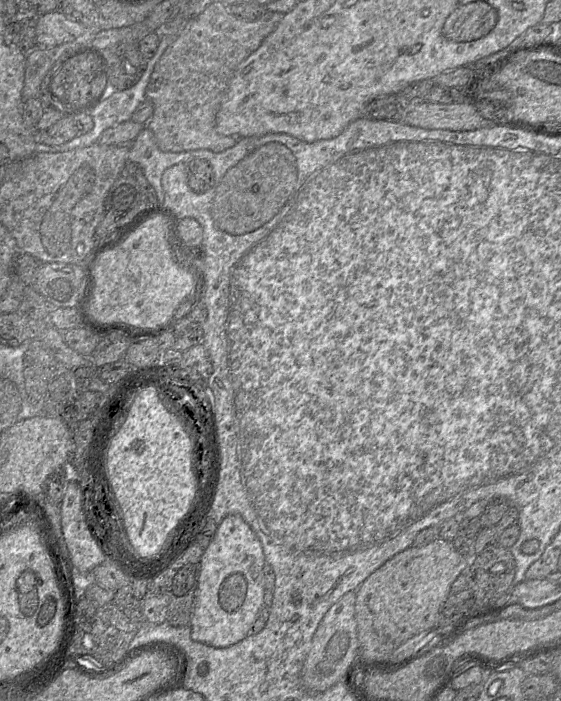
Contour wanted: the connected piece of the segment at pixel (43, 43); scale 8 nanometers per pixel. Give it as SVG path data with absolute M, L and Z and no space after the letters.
M60 10L44 13L39 16L36 25L36 48L52 48L71 42L86 31L84 25Z

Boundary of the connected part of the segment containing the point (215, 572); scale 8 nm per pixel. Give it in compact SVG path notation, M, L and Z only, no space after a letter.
M228 515L218 526L200 562L190 620L191 638L215 648L246 638L263 602L265 555L257 534L240 515Z

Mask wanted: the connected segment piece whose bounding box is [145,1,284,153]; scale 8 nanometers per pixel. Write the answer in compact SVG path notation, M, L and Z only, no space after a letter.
M214 1L201 14L187 22L156 63L146 87L146 99L151 100L153 104L153 114L145 126L153 132L161 151L179 153L206 149L222 152L238 142L241 138L239 136L224 136L217 133L216 114L237 67L260 47L283 16L281 12L267 12L257 20L248 21L234 15L229 6Z

